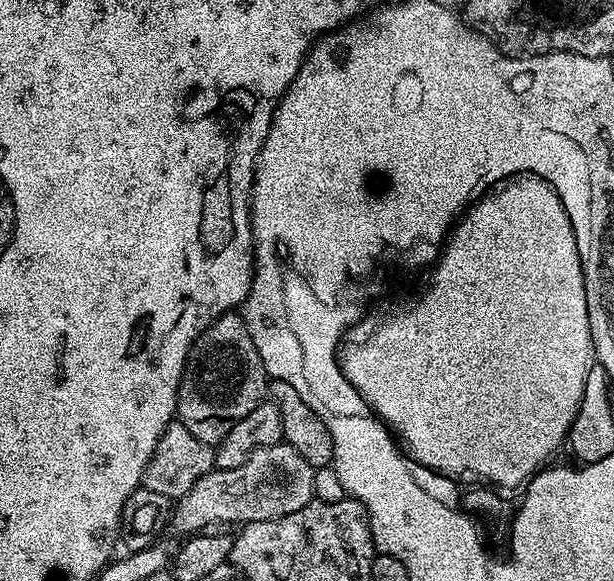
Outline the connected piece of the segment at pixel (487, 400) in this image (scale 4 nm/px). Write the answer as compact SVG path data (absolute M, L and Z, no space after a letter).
M517 180L517 184L510 185L508 190L497 190L493 200L482 196L481 208L477 208L477 212L473 212L473 216L461 224L461 232L457 232L457 236L445 241L435 261L431 291L425 295L425 300L408 304L392 318L365 320L365 324L361 324L361 328L349 336L341 360L351 386L355 386L361 395L361 401L377 419L385 421L386 428L399 441L405 455L416 464L422 464L431 472L440 472L465 486L484 486L489 480L517 484L538 460L548 461L552 452L560 444L566 443L569 428L580 408L590 366L585 360L593 362L595 358L586 331L586 306L585 275L581 269L579 250L574 236L569 236L569 224L565 224L565 212L561 212L561 204L553 200L553 192L549 192L545 184L537 184L537 180Z

